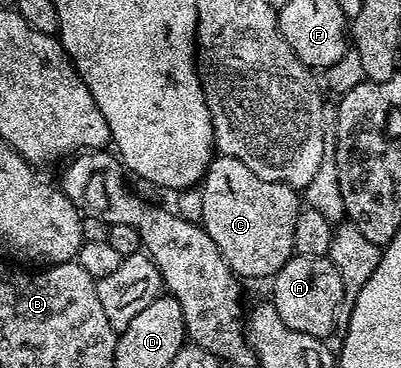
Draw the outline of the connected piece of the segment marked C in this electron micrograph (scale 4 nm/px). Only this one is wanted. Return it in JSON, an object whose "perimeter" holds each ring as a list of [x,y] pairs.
{"perimeter":[[[220,155],[209,162],[200,189],[199,224],[211,235],[215,247],[219,247],[223,259],[238,278],[272,279],[294,256],[295,219],[299,219],[303,208],[298,190],[259,179],[259,175],[239,163],[239,159]]]}

